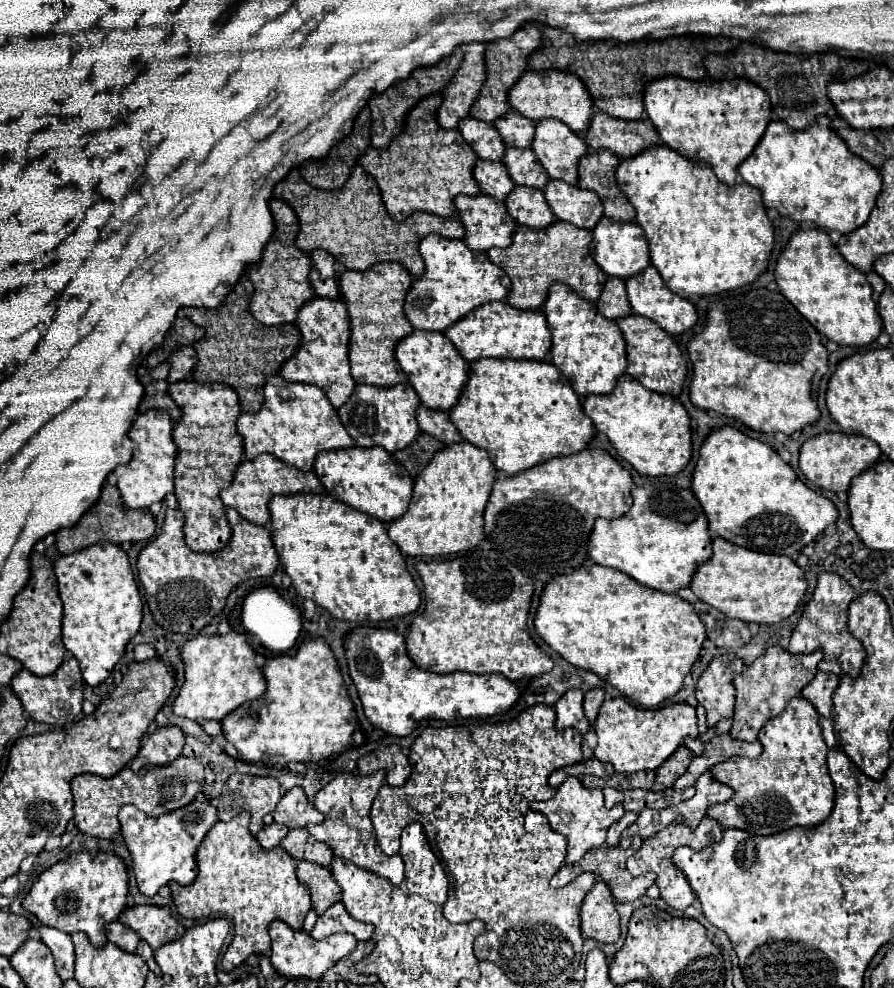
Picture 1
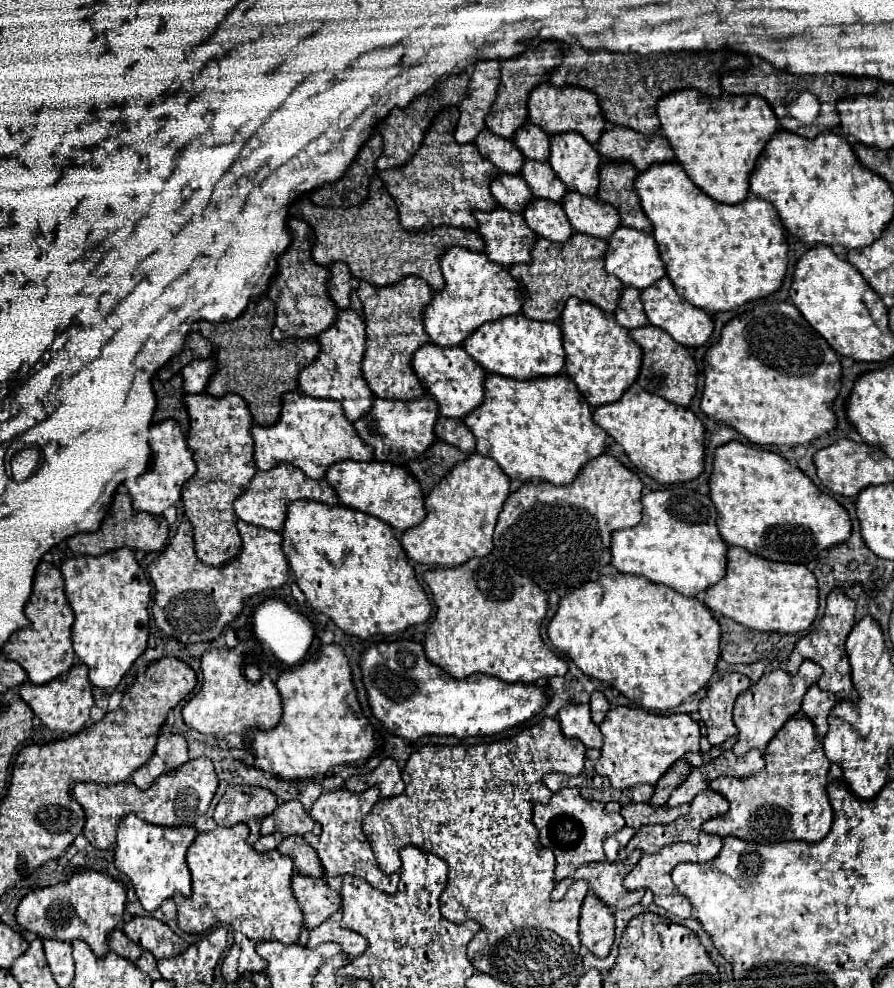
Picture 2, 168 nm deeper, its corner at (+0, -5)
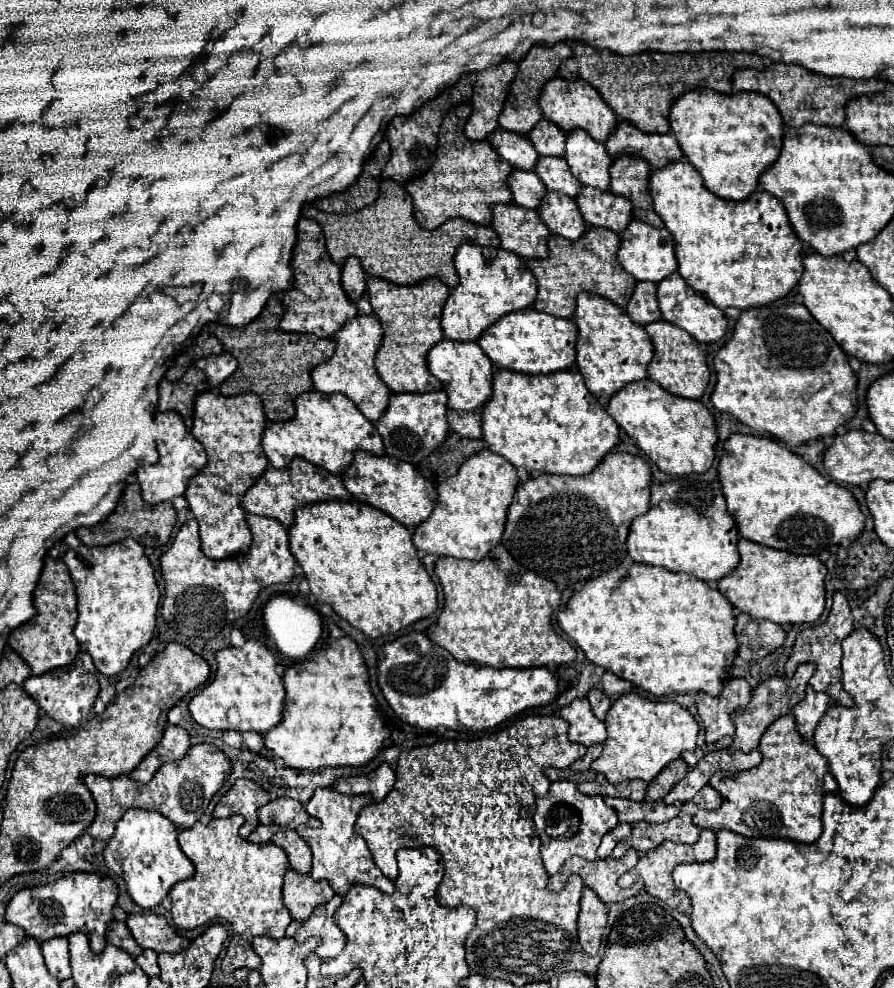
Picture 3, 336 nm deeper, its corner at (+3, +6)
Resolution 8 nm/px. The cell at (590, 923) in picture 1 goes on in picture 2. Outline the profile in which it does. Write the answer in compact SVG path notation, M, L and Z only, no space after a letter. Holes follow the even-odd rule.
M591 892L581 906L579 926L581 944L587 946L595 956L607 958L615 940L615 918L607 904L603 904Z

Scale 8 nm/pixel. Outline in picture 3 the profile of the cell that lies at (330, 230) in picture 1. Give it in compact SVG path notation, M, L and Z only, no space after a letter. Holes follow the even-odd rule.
M382 181L378 201L354 215L322 213L314 205L306 205L302 215L320 223L326 235L326 249L334 263L342 265L344 259L358 257L368 275L382 277L398 285L416 285L436 277L452 289L460 281L454 267L454 255L460 243L500 247L500 239L492 227L476 225L466 219L450 219L436 231L422 229L414 219L412 197L394 181Z

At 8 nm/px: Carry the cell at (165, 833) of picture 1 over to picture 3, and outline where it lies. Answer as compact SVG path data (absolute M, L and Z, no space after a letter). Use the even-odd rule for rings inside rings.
M130 809L116 825L114 837L104 849L104 863L110 871L124 879L132 901L142 909L152 909L164 901L168 891L184 879L194 875L192 861L178 847L178 831L174 825L154 811Z

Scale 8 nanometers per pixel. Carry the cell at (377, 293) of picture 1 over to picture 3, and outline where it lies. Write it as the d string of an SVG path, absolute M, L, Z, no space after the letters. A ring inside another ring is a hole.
M368 277L366 285L374 315L380 319L384 329L384 343L376 355L376 369L388 389L392 393L430 393L442 389L442 383L428 371L426 355L438 341L444 339L440 315L450 289L440 279L428 279L420 285L400 287L380 277Z

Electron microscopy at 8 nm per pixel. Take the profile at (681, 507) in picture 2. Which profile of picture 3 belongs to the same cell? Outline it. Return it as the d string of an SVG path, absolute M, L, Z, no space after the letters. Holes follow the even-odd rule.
M716 463L702 475L686 475L662 485L652 485L652 505L646 515L632 521L628 553L638 563L688 573L708 583L718 583L738 565L738 529L726 509Z

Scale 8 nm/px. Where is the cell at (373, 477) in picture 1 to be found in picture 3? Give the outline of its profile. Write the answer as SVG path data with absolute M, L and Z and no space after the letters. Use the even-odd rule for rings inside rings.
M358 451L354 463L342 473L342 479L354 499L372 505L380 511L386 511L386 515L394 517L396 521L400 521L404 527L410 529L424 523L436 507L436 499L438 499L436 485L426 477L422 477L410 463L404 463L388 455L378 457L372 453Z

